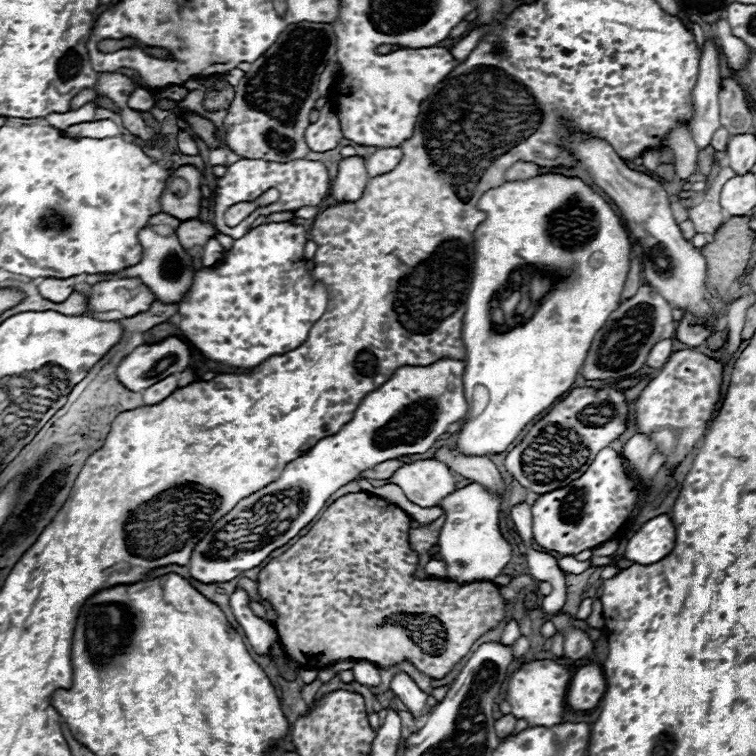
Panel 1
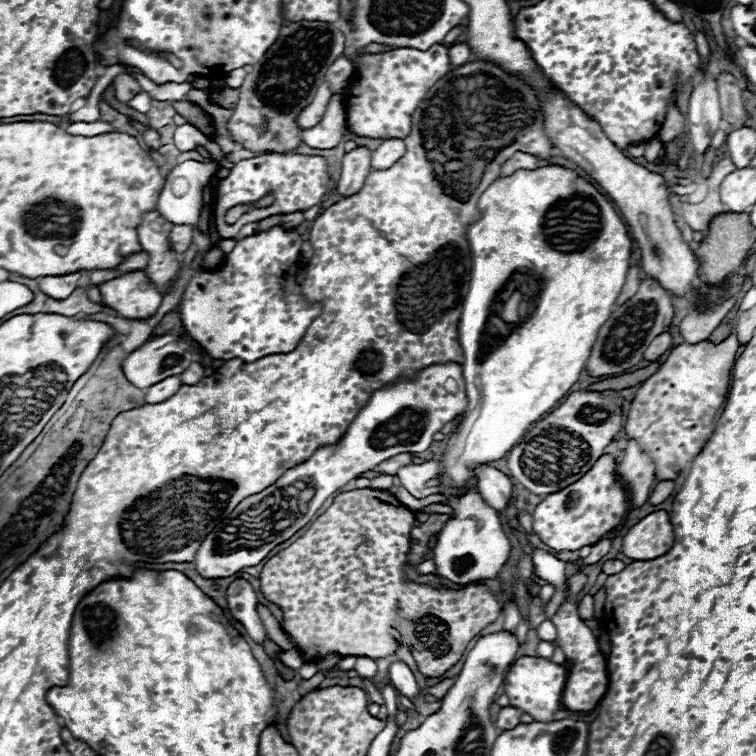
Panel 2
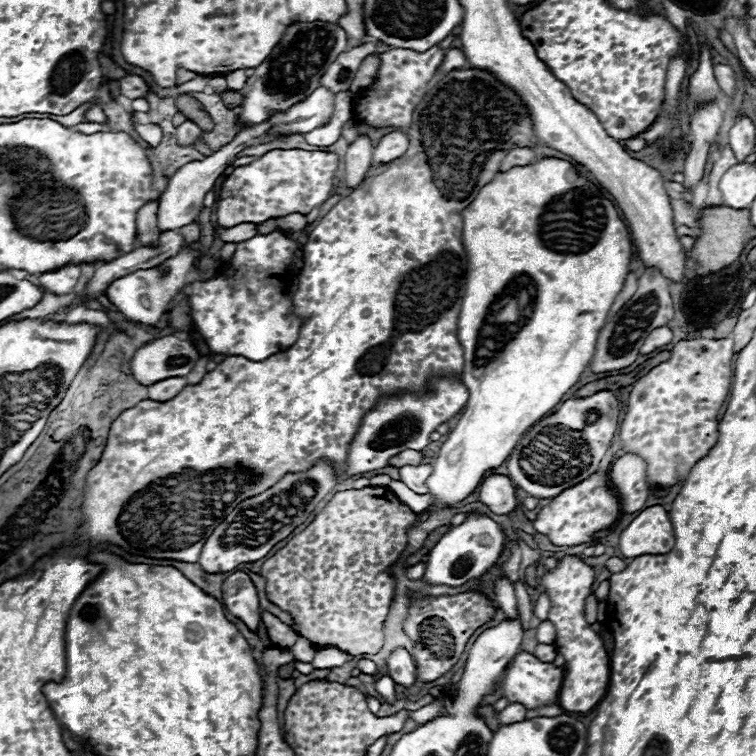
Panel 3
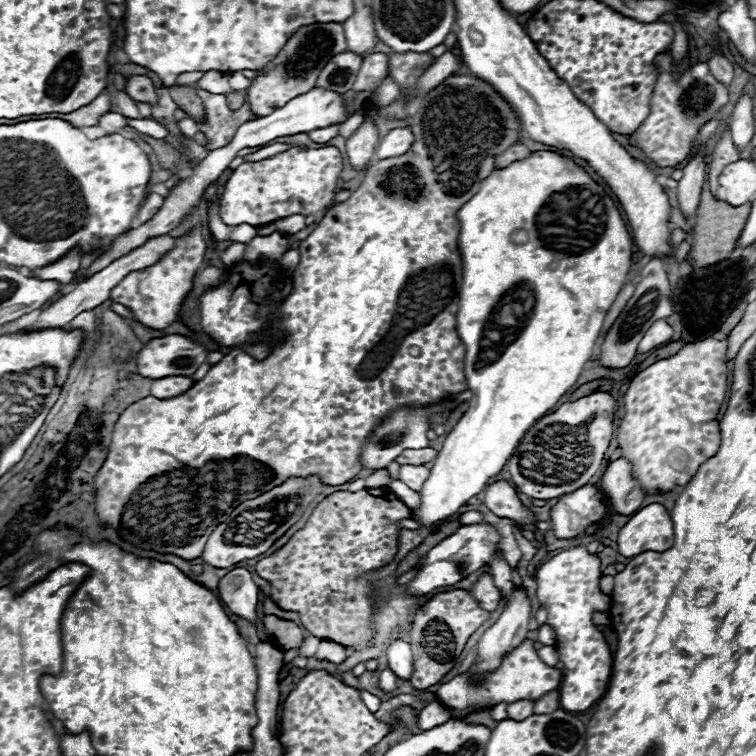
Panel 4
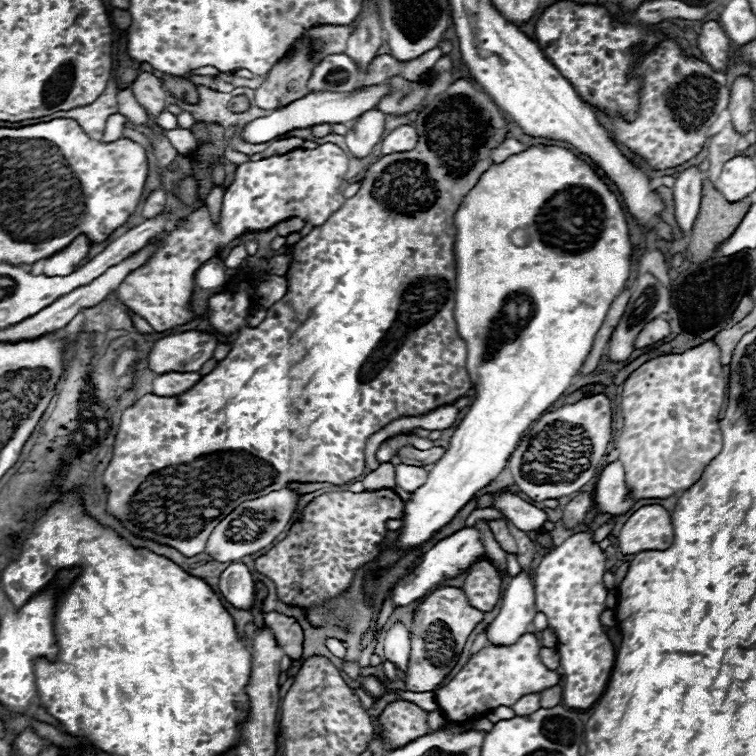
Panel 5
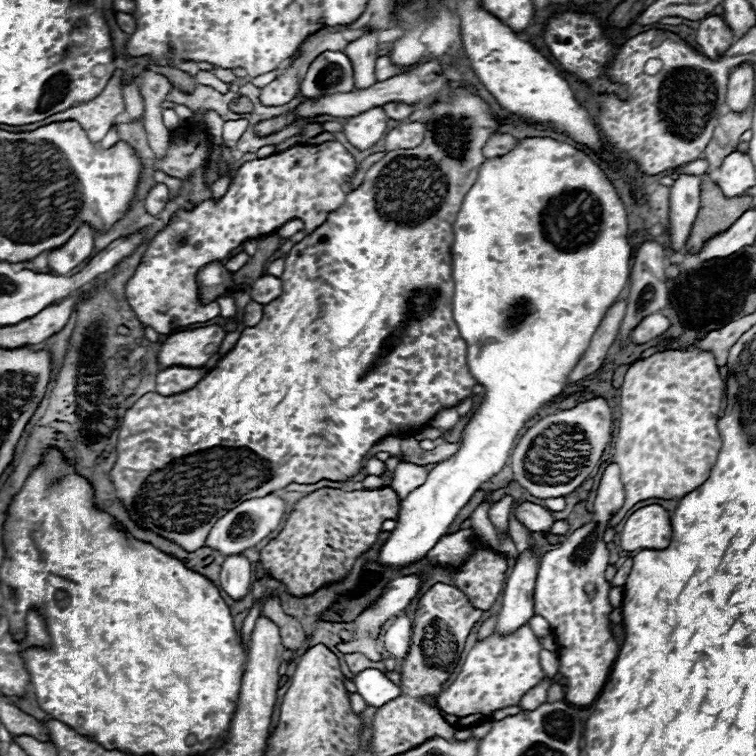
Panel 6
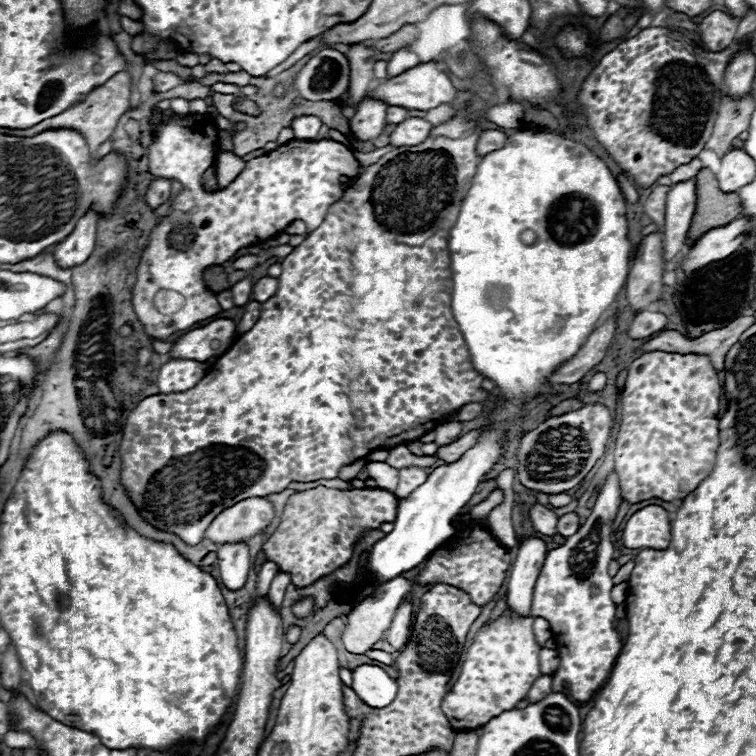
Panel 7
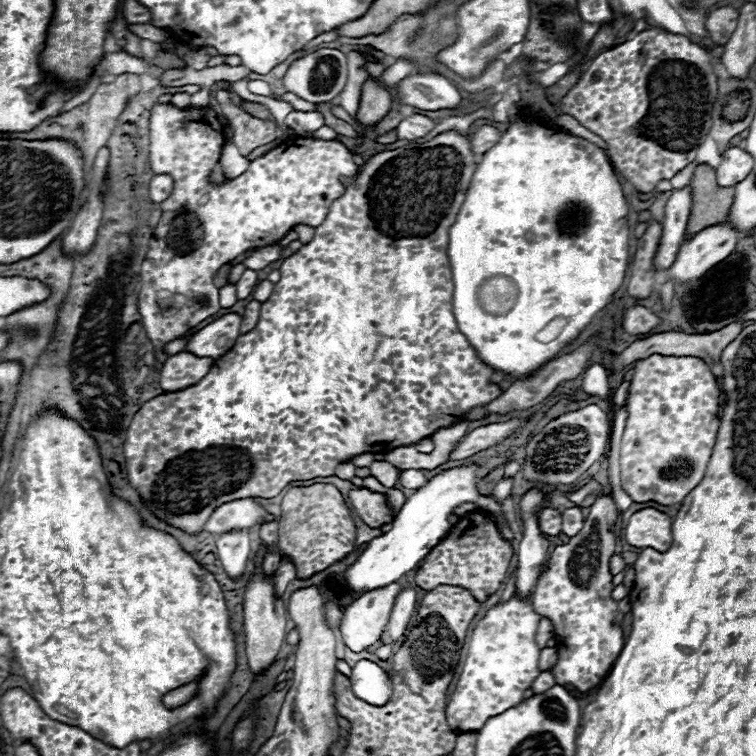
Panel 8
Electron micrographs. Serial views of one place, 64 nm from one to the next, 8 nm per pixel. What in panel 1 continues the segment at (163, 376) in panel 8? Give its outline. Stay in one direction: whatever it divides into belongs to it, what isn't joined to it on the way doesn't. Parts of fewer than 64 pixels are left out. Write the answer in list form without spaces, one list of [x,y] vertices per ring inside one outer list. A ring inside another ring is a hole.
[[[168,376],[166,380],[160,380],[158,384],[146,388],[146,390],[142,392],[144,404],[148,404],[148,406],[150,406],[150,404],[158,404],[158,402],[162,402],[164,398],[168,398],[176,388],[178,388],[178,378],[176,378],[176,376]]]

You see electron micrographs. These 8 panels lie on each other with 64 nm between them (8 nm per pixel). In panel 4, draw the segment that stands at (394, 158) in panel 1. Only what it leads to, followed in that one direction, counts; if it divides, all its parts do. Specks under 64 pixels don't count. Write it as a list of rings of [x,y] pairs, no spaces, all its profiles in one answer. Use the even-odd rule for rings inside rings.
[[[396,128],[396,130],[390,130],[380,142],[378,142],[378,148],[376,148],[376,158],[378,160],[384,160],[384,158],[390,158],[390,156],[402,156],[406,154],[414,144],[414,134],[410,128]]]

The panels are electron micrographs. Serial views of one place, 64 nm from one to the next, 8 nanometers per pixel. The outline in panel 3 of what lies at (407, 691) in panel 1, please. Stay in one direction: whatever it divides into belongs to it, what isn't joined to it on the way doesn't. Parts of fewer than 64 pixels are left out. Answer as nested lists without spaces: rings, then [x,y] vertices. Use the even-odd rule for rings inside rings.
[[[396,648],[388,656],[388,674],[394,678],[396,684],[402,684],[402,686],[414,684],[416,666],[414,666],[414,660],[406,648]]]

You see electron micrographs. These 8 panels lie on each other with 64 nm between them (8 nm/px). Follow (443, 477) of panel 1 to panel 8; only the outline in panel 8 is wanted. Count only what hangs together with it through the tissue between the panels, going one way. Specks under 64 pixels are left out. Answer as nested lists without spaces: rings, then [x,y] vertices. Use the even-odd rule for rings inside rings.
[[[402,470],[400,474],[400,480],[398,480],[398,486],[402,490],[416,490],[416,488],[422,488],[424,486],[424,474],[422,470]]]

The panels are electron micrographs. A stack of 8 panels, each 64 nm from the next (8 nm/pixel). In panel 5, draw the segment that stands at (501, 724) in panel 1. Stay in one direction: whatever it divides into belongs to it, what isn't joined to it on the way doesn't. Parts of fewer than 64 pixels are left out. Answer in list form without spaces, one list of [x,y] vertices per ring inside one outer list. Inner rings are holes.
[[[536,692],[536,694],[526,694],[526,696],[522,696],[522,698],[512,706],[512,710],[514,710],[516,716],[528,716],[530,712],[536,712],[538,708],[540,708],[540,692]]]

